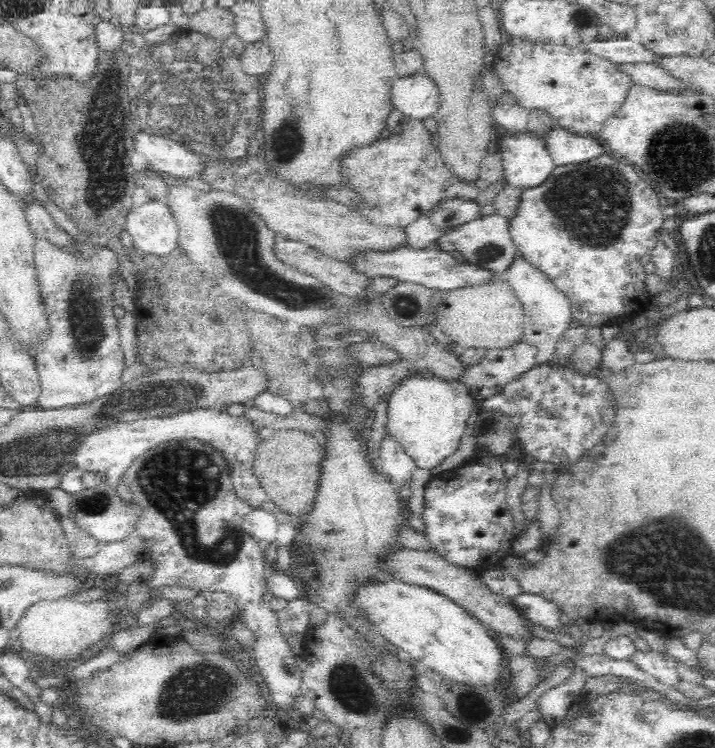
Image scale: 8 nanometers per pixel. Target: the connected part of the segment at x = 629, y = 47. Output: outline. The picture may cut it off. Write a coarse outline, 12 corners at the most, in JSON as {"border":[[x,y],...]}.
{"border":[[618,36],[581,47],[617,65],[658,65],[656,51]]}

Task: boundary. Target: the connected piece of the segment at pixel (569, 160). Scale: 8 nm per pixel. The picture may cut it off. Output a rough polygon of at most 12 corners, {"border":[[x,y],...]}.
{"border":[[552,125],[543,139],[557,167],[580,164],[607,151],[595,137]]}

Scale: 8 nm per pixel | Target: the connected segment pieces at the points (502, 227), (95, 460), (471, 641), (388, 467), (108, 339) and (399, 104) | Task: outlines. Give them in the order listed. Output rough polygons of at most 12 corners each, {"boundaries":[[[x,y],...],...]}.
{"boundaries":[[[496,214],[443,235],[438,247],[502,276],[520,256]],[[180,412],[92,429],[67,461],[120,478],[168,439],[200,439],[230,465],[236,495],[269,498],[253,462],[263,430],[243,415]],[[386,579],[356,603],[422,668],[496,693],[506,653],[476,617]],[[389,434],[378,470],[397,490],[412,484],[416,463]],[[35,242],[51,338],[34,358],[35,408],[122,386],[117,255]],[[422,70],[396,79],[392,104],[412,119],[438,112],[440,89]]]}

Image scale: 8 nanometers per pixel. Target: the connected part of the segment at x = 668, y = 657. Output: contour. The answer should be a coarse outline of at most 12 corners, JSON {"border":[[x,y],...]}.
{"border":[[636,651],[630,656],[641,670],[669,687],[680,684],[670,653]]}

